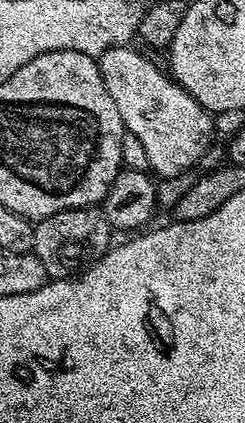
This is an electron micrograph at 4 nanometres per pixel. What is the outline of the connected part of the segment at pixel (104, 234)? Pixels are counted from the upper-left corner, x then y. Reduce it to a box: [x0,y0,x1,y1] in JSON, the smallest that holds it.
[31,205,114,279]

